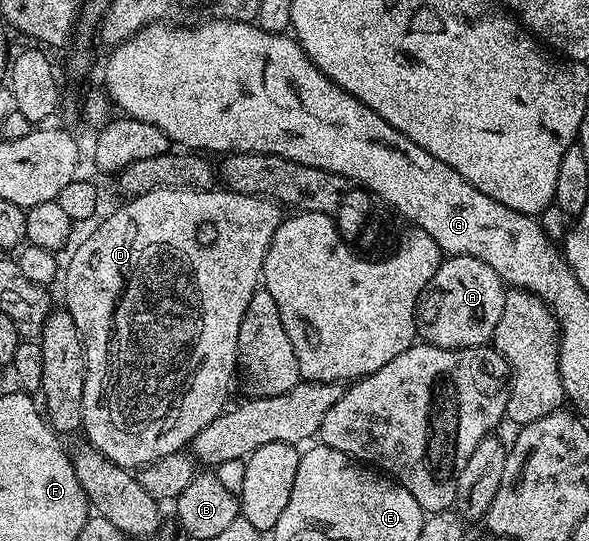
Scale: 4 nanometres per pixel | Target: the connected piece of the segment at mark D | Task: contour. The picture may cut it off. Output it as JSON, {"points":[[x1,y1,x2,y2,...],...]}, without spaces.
{"points":[[213,188,213,189,210,189,210,190,155,190,155,191,154,191,154,192,146,192,146,193,145,193,145,194,140,194,140,195,138,195,138,197,137,197,137,198,128,198,128,199,127,199,127,201,125,201,125,203,126,203,126,204,125,204,125,206,120,206,120,207,118,207,118,208,117,208,117,210,116,210,116,211,114,211,114,212,113,212,113,214,112,214,112,215,110,215,110,216,109,216,109,218,108,218,108,219,106,219,106,220,105,220,105,222,104,222,104,223,102,223,102,224,101,224,101,226,100,226,100,227,98,227,98,228,97,228,97,230,96,230,96,231,94,231,94,232,93,232,93,234,92,234,92,235,90,235,90,236,89,236,89,238,88,238,88,239,86,239,86,240,85,240,85,242,84,242,84,243,82,243,82,244,81,244,81,246,80,246,80,247,78,247,78,248,77,248,77,250,76,250,76,251,74,251,74,252,73,252,73,254,72,254,72,259,70,259,70,260,69,260,69,262,68,262,68,271,66,271,66,272,65,272,65,274,64,274,64,271,63,271,63,274,62,274,62,282,63,282,63,278,64,278,64,302,65,302,65,303,64,303,64,302,63,302,63,305,64,305,64,306,65,306,65,307,66,307,66,309,67,309,67,311,68,311,68,315,69,315,69,316,70,316,70,317,71,317,71,318,72,318,72,319,73,319,73,320,74,320,74,324,75,324,75,325,76,325,76,327,77,327,77,328,78,328,78,332,79,332,79,333,80,333,80,335,81,335,81,336,82,336,82,340,83,340,83,341,84,341,84,395,83,395,83,396,82,396,82,408,83,408,83,409,84,409,84,424,83,424,83,427,82,427,82,434,85,434,85,436,86,436,86,437,88,437,88,438,85,438,85,439,86,439,86,442,87,442,87,445,89,445,89,446,93,446,93,448,95,448,95,450,97,450,97,451,98,451,98,452,102,452,102,456,106,456,106,457,107,457,107,458,109,458,109,460,110,460,110,461,111,461,111,462,112,462,112,463,113,463,113,464,114,464,114,465,115,465,115,466,122,466,122,467,124,467,124,469,125,469,125,470,130,470,130,471,133,471,133,472,136,472,136,471,139,471,139,469,140,469,140,467,141,467,141,466,149,466,149,465,150,465,150,463,152,463,152,462,153,462,153,461,154,461,154,460,158,460,158,459,159,459,159,458,161,458,161,457,162,457,162,456,170,456,170,455,171,455,171,454,179,454,179,453,181,453,181,451,183,451,183,450,184,450,184,449,185,449,185,447,187,447,187,446,188,446,188,445,189,445,189,443,191,443,191,440,192,440,192,438,193,438,193,437,194,437,194,436,198,436,198,432,202,432,202,428,206,428,206,424,210,424,210,423,211,423,211,422,213,422,213,420,215,420,215,418,216,418,216,417,217,417,217,416,219,416,219,415,220,415,220,414,223,414,223,413,224,413,224,411,225,411,225,409,226,409,226,403,224,403,224,401,226,401,226,400,227,400,227,398,228,398,228,389,230,389,230,388,231,388,231,386,232,386,232,377,233,377,233,380,234,380,234,379,235,379,235,378,236,378,236,377,237,377,237,374,238,374,238,367,237,367,237,354,238,354,238,334,239,334,239,325,240,325,240,324,242,324,242,320,243,320,243,316,244,316,244,315,245,315,245,314,246,314,246,310,247,310,247,305,248,305,248,304,250,304,250,300,251,300,251,298,252,298,252,294,253,294,253,293,255,293,255,292,256,292,256,291,257,291,257,289,258,289,258,287,259,287,259,286,260,286,260,285,261,285,261,282,262,282,262,275,263,275,263,273,264,273,264,257,265,257,265,256,266,256,266,252,267,252,267,251,268,251,268,249,269,249,269,248,270,248,270,244,271,244,271,243,272,243,272,237,273,237,273,236,274,236,274,232,275,232,275,231,276,231,276,230,277,230,277,229,278,229,278,228,279,228,279,227,280,227,280,224,281,224,281,221,282,221,282,207,281,207,281,205,280,205,280,203,278,203,278,202,273,202,273,201,272,201,272,199,270,199,270,198,259,198,259,197,258,197,258,196,254,196,254,195,253,195,253,194,236,194,236,193,234,193,234,191,233,191,233,190,229,190,229,189,227,189,227,188]]}

